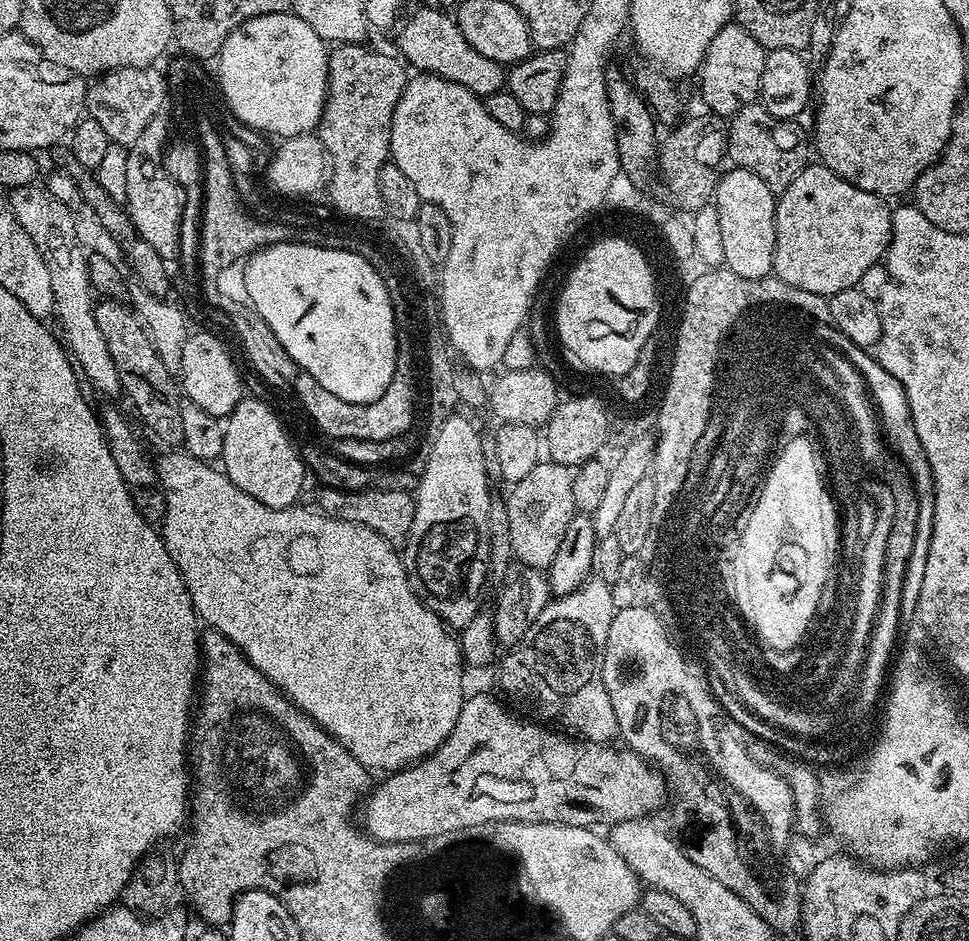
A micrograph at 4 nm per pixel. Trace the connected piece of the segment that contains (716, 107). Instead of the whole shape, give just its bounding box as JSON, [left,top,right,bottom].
[698,22,766,118]

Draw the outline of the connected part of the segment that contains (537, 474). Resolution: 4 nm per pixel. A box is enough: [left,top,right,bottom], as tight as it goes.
[507,459,578,570]

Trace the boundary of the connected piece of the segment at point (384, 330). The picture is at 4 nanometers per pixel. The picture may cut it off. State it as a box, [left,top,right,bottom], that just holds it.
[243,243,396,403]

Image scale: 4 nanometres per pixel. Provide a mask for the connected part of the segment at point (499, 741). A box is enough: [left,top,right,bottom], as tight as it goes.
[362,695,666,846]

